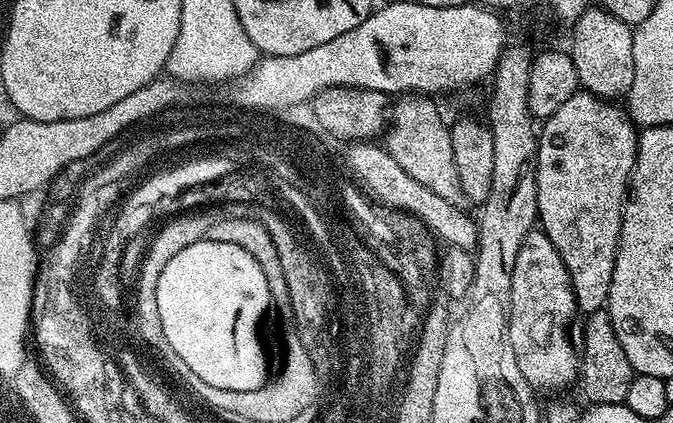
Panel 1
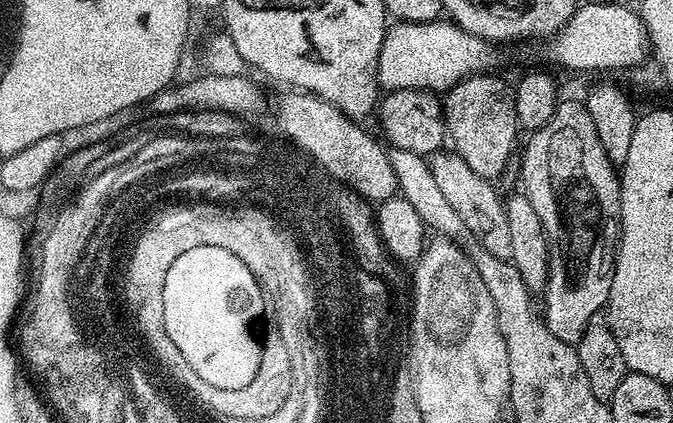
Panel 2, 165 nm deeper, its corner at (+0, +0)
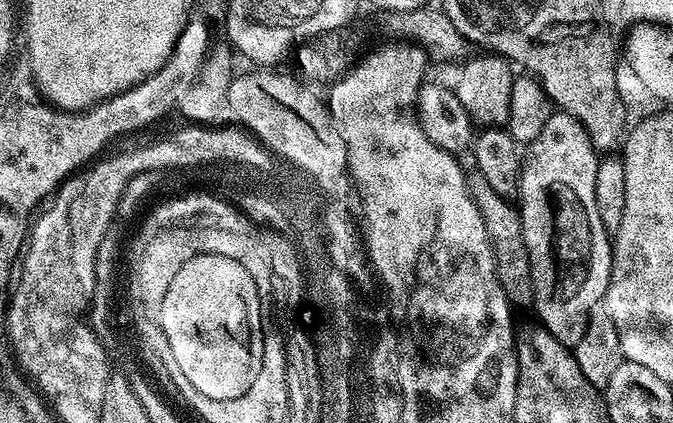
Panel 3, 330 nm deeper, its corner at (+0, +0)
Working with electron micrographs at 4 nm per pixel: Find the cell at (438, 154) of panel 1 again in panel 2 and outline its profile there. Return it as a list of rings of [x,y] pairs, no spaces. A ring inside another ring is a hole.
[[[441,150],[431,157],[434,182],[442,189],[442,194],[450,201],[450,206],[461,216],[462,222],[472,234],[472,239],[479,247],[490,250],[503,260],[510,257],[510,229],[506,223],[505,201],[496,193],[497,185],[486,178],[478,178],[466,162],[454,150]]]

